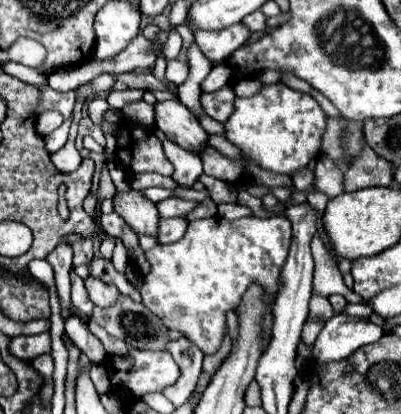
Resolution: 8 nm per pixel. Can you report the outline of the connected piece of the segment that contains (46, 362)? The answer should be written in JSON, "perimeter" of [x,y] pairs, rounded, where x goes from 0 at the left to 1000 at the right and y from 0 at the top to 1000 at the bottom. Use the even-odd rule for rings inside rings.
{"perimeter":[[[107,855],[90,862],[85,872],[80,870],[80,884],[87,894],[107,903],[112,923],[127,915],[135,894],[135,877],[125,855]]]}

